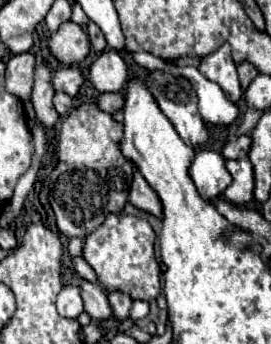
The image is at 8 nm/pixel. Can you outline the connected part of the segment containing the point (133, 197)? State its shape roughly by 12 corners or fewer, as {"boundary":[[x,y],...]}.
{"boundary":[[139,171],[133,175],[129,203],[163,219],[159,197]]}

